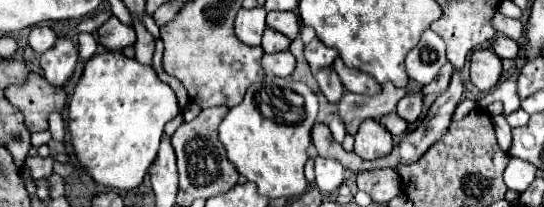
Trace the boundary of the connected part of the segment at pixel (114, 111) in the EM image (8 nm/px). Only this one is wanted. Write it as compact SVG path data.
M106 51L106 53L94 55L86 63L84 73L72 93L72 99L68 105L70 143L74 147L78 163L86 169L86 173L98 185L120 189L120 191L132 191L142 183L148 167L156 159L164 125L176 115L178 115L176 95L170 89L170 85L158 79L152 67L140 65L136 59L124 57L120 51Z

